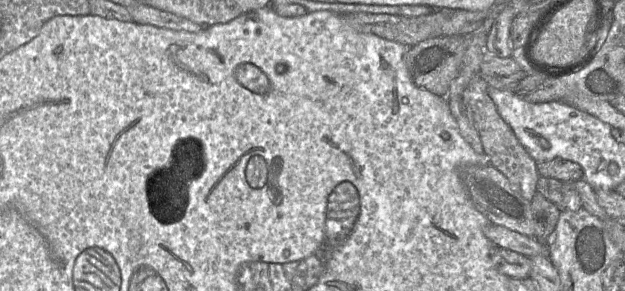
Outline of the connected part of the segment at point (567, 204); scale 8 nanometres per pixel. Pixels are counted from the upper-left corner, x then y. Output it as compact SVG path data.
M539 176L536 191L554 203L560 211L576 212L583 208L579 193L557 179Z

